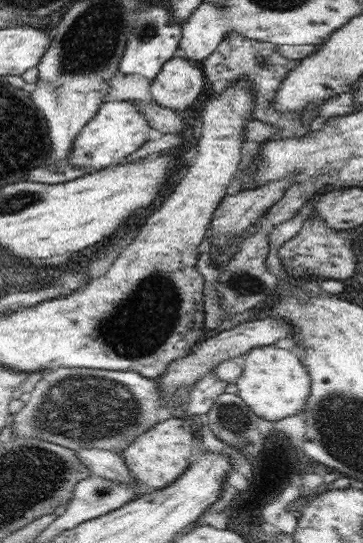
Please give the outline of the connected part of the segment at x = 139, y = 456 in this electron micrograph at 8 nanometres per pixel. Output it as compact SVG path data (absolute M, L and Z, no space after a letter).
M170 417L158 422L137 436L121 453L130 474L138 481L153 486L154 490L165 488L180 478L188 469L196 427L189 418Z

